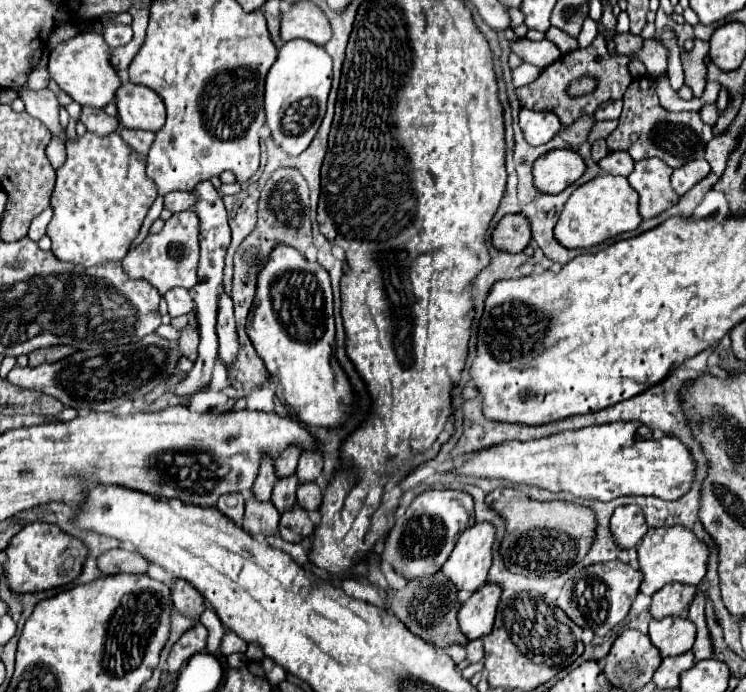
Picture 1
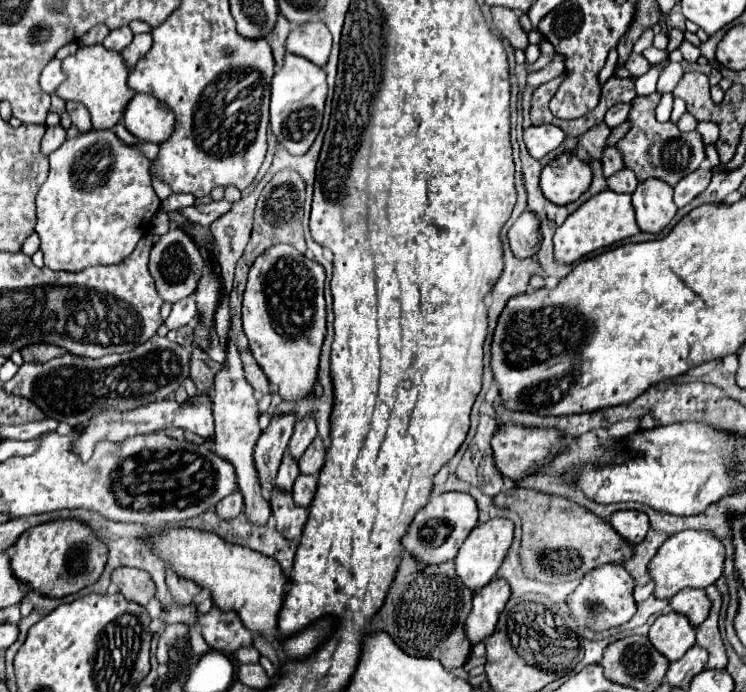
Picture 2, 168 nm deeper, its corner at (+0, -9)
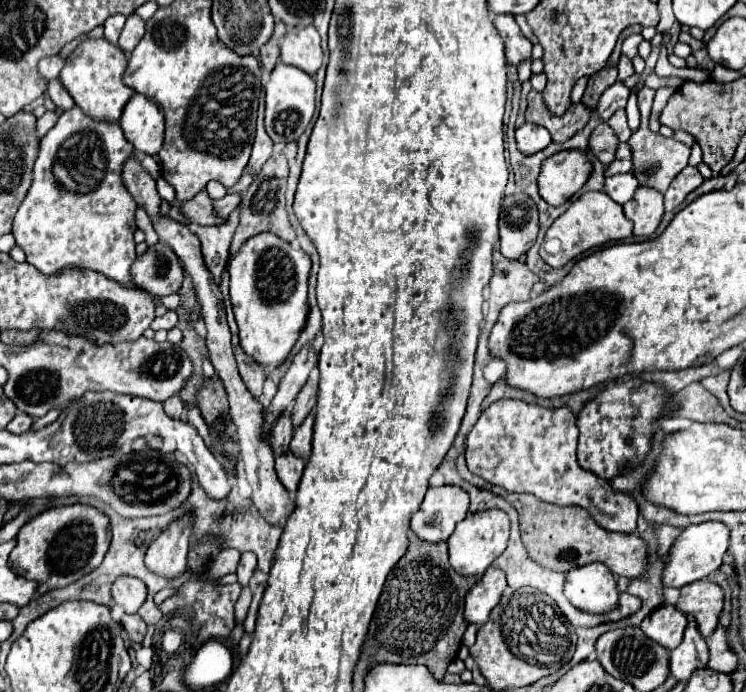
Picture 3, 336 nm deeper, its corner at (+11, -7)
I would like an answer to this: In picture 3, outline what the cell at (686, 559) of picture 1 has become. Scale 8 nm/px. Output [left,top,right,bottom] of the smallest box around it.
[664,522,730,588]

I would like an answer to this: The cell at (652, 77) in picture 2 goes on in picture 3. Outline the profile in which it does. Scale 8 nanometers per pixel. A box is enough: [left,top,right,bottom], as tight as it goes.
[625,88,640,131]

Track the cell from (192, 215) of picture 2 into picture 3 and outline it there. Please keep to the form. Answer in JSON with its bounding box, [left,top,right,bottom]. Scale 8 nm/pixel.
[214,194,242,218]

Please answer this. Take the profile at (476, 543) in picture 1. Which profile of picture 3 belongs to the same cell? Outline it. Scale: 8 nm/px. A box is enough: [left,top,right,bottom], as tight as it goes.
[448,510,510,576]

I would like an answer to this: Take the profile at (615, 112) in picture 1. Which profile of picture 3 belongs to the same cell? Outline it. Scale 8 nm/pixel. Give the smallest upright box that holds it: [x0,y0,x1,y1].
[598,82,630,120]

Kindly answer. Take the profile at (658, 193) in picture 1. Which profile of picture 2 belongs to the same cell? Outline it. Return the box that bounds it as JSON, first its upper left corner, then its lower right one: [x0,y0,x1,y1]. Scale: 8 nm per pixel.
[633,178,677,234]

